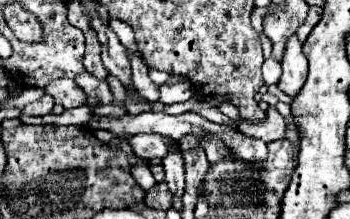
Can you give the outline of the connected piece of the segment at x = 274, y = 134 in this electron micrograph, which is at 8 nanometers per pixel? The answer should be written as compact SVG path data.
M269 107L265 121L261 121L261 123L239 121L239 123L235 123L235 129L253 137L253 139L261 139L263 143L271 143L271 141L277 141L283 137L285 119L279 115L279 111L275 107Z

